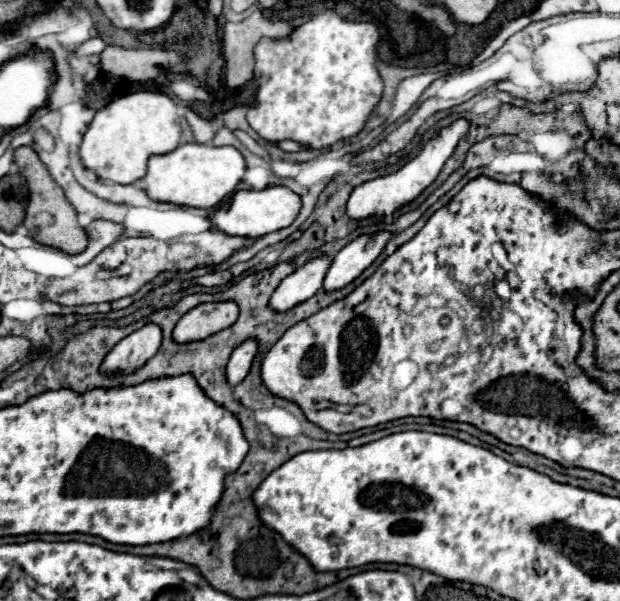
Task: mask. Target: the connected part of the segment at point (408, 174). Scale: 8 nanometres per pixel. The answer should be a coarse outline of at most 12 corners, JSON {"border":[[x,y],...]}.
{"border":[[468,122],[442,128],[398,172],[350,194],[350,220],[392,216],[436,180]]}

